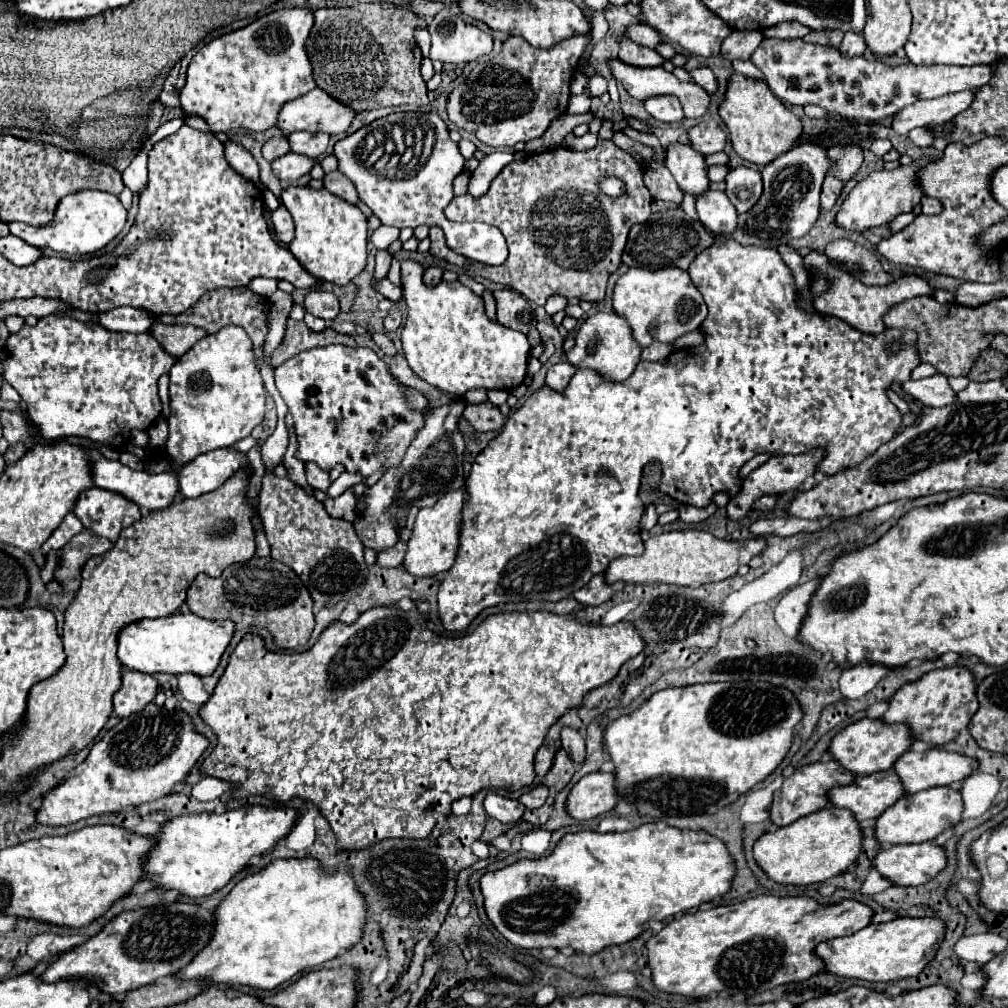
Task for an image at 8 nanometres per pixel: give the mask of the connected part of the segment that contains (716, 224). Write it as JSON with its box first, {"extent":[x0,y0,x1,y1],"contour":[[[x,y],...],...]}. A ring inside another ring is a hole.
{"extent":[696,190,736,232],"contour":[[[710,190],[702,200],[696,200],[696,210],[700,216],[700,222],[710,230],[710,232],[732,232],[736,228],[736,208],[728,200],[726,192],[720,190]]]}

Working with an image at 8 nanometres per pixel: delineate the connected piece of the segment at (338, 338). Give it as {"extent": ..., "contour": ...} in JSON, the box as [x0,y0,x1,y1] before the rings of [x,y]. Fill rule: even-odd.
{"extent":[268,320,356,368],"contour":[[[286,320],[286,334],[282,338],[282,342],[278,344],[278,348],[272,352],[272,358],[268,360],[268,364],[272,368],[276,368],[278,364],[286,362],[288,358],[296,356],[298,352],[316,348],[316,346],[328,346],[328,344],[342,344],[342,346],[350,346],[356,348],[356,342],[352,336],[340,334],[334,328],[326,328],[322,332],[312,332],[304,320]]]}

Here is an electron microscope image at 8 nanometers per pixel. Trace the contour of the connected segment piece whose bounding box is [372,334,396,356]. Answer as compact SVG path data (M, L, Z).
M374 334L372 338L374 338L374 342L382 348L382 352L384 352L386 356L396 356L396 348L394 348L392 340L388 340L384 334Z

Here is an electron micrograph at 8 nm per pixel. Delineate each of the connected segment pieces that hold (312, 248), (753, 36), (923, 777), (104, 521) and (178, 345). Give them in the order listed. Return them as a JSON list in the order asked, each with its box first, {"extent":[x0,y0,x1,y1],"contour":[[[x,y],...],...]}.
[{"extent":[282,186,368,286],"contour":[[[288,186],[282,192],[282,204],[290,210],[296,224],[296,234],[288,248],[312,276],[346,286],[364,270],[368,228],[366,216],[358,206],[330,194],[326,188],[314,190],[310,186]]]},{"extent":[722,30,762,60],"contour":[[[734,30],[722,44],[722,56],[728,60],[748,60],[762,38],[760,30]]]},{"extent":[892,748,978,794],"contour":[[[930,748],[926,752],[904,752],[892,766],[892,770],[898,774],[906,794],[916,794],[920,790],[932,788],[932,786],[948,786],[950,782],[960,782],[964,778],[968,778],[974,768],[978,764],[974,764],[974,760],[966,758],[966,756],[958,756],[954,752],[946,752],[942,748]]]},{"extent":[74,488,140,542],"contour":[[[100,488],[84,490],[74,506],[74,514],[84,528],[92,528],[98,536],[114,542],[124,528],[140,520],[140,508],[136,504],[130,504],[130,500],[116,492]]]},{"extent":[150,324,208,358],"contour":[[[154,324],[154,326],[150,326],[150,334],[174,358],[182,356],[182,352],[186,352],[186,348],[190,348],[190,344],[196,344],[198,340],[208,336],[206,332],[198,332],[198,328],[178,326],[178,324],[176,326]]]}]

